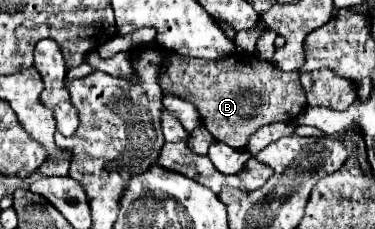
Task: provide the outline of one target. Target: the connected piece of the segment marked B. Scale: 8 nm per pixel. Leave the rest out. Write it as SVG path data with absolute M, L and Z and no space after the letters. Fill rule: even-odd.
M236 52L220 62L204 62L200 58L184 58L180 54L172 54L172 58L166 58L158 82L164 92L176 94L198 108L206 130L214 136L216 142L224 142L242 150L246 148L248 138L260 126L266 126L266 114L276 114L272 122L292 122L300 114L306 104L306 94L300 86L299 77L298 71L280 70L256 54ZM262 108L270 112L262 112Z

